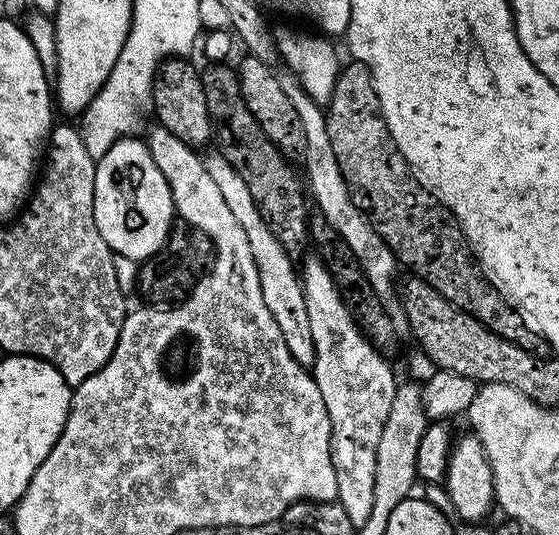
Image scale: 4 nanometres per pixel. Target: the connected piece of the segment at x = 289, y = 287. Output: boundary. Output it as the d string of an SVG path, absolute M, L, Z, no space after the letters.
M220 153L204 156L207 173L215 185L219 185L219 193L223 193L223 201L231 208L235 221L243 225L243 233L247 233L247 245L251 245L251 257L255 257L255 269L259 269L259 285L263 288L263 301L267 309L271 309L271 317L275 317L275 325L279 325L279 333L283 333L283 342L291 349L291 357L299 361L303 368L312 368L315 361L315 337L311 337L311 317L307 317L307 301L305 287L299 278L298 268L293 268L294 256L291 256L279 245L275 233L271 233L268 221L259 213L255 205L255 197L251 197L251 189L247 189L247 181L239 177L239 173Z

